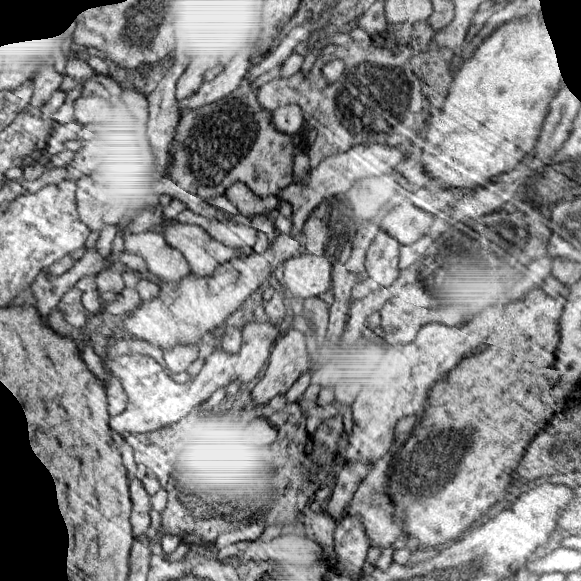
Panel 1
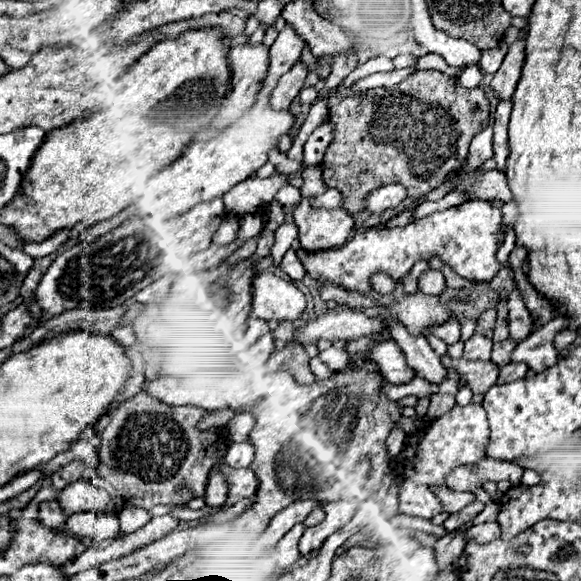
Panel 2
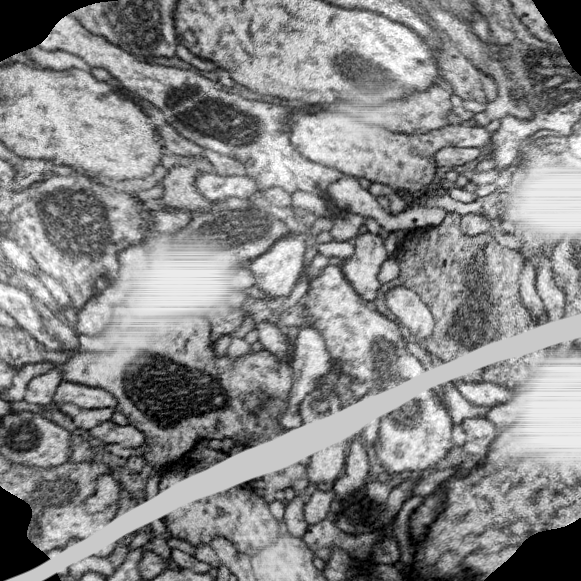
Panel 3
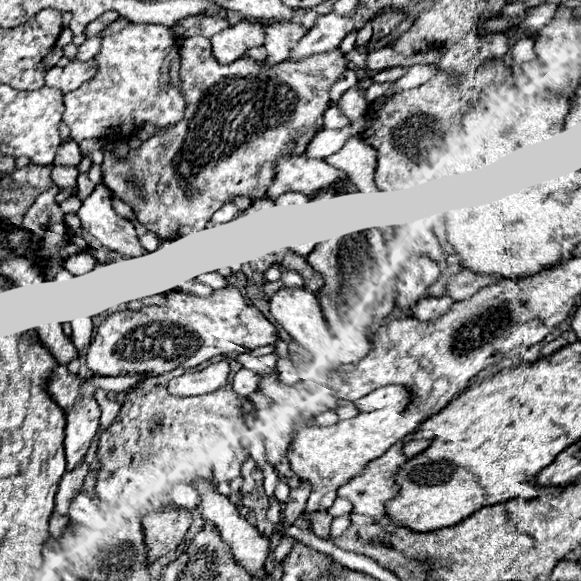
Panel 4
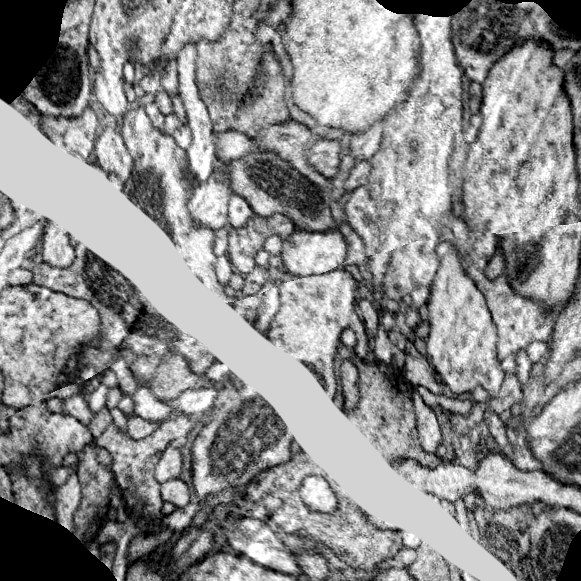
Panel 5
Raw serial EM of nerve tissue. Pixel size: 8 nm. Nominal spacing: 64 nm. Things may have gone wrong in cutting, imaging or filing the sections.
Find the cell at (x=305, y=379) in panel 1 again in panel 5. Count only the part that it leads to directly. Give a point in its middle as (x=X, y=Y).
(x=247, y=430)

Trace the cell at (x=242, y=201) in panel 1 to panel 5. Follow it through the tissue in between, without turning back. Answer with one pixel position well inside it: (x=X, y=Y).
(x=243, y=246)

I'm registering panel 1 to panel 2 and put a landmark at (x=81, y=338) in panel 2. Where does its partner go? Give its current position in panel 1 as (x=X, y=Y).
(x=472, y=189)

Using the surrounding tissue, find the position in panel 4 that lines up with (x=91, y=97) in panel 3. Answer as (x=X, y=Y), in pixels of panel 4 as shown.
(x=552, y=232)

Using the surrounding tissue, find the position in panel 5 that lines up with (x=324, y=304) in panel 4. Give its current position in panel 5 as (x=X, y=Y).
(x=300, y=226)

